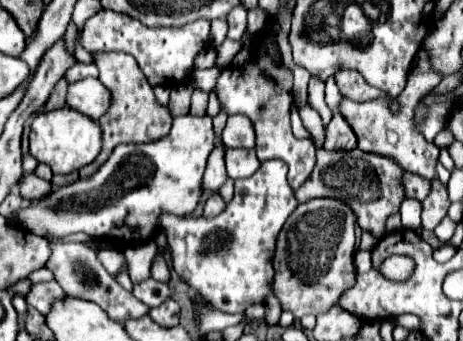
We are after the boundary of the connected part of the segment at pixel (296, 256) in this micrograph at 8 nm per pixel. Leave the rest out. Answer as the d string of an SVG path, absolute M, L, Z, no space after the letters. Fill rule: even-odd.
M336 198L308 200L286 220L276 242L274 292L282 308L296 316L296 322L306 314L318 314L318 310L328 310L338 304L338 298L354 286L356 220L354 210Z

